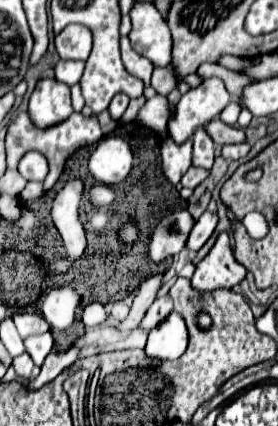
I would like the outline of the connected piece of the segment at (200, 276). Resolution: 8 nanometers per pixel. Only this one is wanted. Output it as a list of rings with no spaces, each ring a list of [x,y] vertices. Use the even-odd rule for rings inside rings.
[[[221,232],[211,252],[197,264],[193,274],[193,288],[201,294],[233,288],[245,278],[245,274],[245,266],[241,266],[233,256],[229,234]]]

